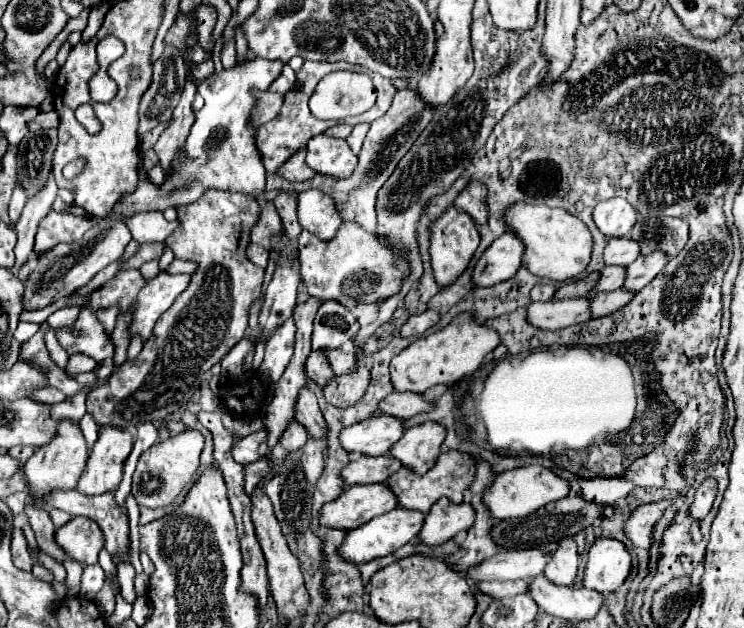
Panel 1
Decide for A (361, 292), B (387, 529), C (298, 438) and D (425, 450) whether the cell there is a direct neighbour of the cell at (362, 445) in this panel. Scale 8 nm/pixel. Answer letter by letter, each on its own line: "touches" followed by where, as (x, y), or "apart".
A: apart
B: apart
C: apart
D: touches (397, 440)

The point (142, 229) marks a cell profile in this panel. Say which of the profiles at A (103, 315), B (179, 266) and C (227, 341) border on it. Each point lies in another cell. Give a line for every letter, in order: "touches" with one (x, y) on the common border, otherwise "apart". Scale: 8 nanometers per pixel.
A: apart
B: apart
C: touches (173, 230)

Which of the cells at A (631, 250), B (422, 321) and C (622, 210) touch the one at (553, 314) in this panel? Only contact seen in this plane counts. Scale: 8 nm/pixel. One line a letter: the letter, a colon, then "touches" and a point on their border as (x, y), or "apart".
A: apart
B: apart
C: apart

